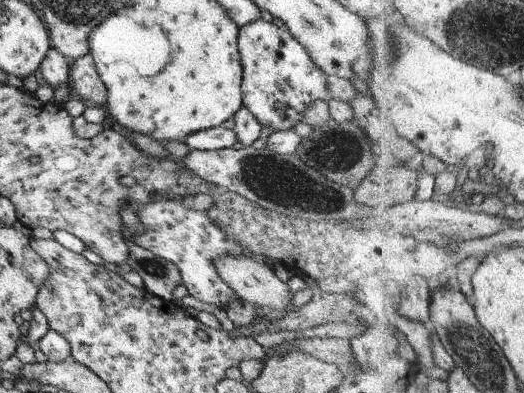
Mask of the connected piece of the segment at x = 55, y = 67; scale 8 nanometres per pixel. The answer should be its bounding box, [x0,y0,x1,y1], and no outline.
[37,47,69,99]

